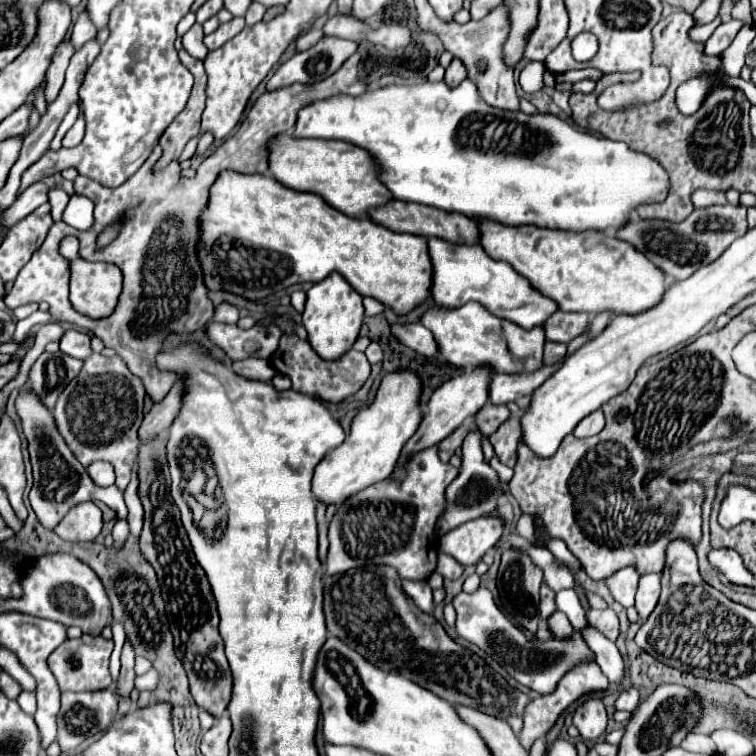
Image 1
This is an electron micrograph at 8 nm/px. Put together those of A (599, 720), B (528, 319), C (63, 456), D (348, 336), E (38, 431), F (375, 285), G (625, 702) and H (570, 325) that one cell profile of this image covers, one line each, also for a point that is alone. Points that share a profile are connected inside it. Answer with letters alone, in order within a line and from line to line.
A
B
C E
D
F
G
H

